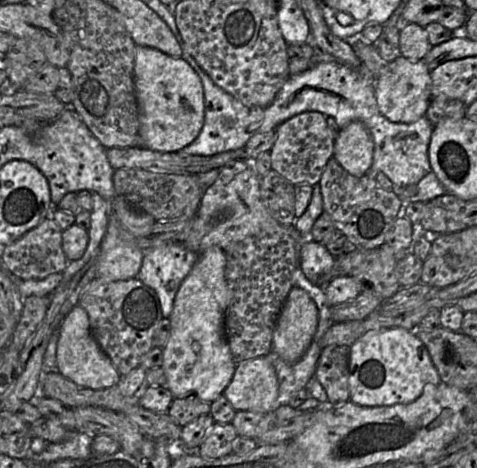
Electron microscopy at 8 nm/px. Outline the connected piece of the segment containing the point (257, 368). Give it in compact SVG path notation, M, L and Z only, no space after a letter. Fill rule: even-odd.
M266 356L236 365L231 382L223 394L236 411L267 414L280 405L275 368Z

